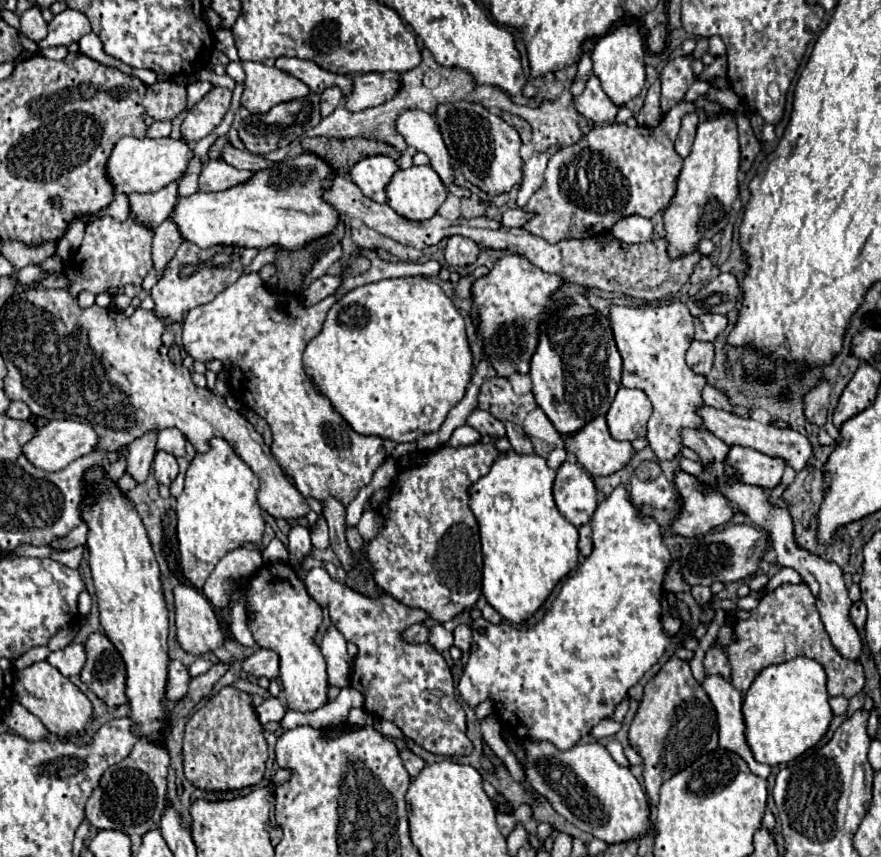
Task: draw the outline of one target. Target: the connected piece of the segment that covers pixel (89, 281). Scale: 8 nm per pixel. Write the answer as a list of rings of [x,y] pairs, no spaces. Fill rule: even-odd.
[[[132,215],[124,223],[116,223],[112,217],[102,217],[92,221],[86,227],[86,235],[78,253],[72,255],[70,261],[64,265],[64,273],[72,281],[72,287],[68,291],[76,297],[80,291],[90,291],[94,295],[104,293],[110,285],[116,287],[128,283],[140,285],[148,269],[152,267],[152,257],[150,257],[152,233],[154,233],[152,229],[138,223]],[[80,257],[84,257],[82,263]]]

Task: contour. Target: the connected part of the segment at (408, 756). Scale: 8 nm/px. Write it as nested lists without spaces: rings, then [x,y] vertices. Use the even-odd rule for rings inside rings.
[[[410,749],[402,751],[402,753],[400,753],[400,757],[402,757],[402,763],[404,763],[404,767],[408,769],[410,777],[414,779],[414,777],[416,777],[416,775],[422,771],[422,767],[424,767],[424,761],[422,761],[418,755],[414,755]]]

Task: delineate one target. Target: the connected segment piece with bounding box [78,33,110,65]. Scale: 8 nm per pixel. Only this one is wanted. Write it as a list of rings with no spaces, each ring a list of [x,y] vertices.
[[[96,33],[84,35],[78,43],[80,43],[80,51],[82,51],[84,55],[88,55],[90,59],[94,59],[94,61],[98,61],[98,63],[102,63],[102,65],[110,65],[110,57],[106,55],[104,45],[102,45],[102,41],[100,41],[100,37],[98,37]]]

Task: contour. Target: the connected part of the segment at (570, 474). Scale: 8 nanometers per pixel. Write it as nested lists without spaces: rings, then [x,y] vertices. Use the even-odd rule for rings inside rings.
[[[562,463],[554,479],[558,511],[576,527],[586,525],[596,511],[596,487],[590,475],[576,463]]]

